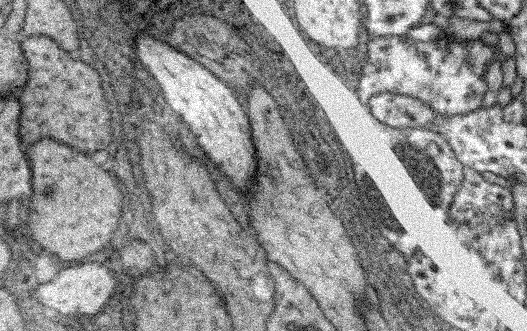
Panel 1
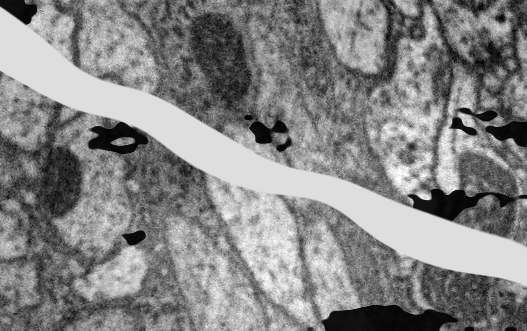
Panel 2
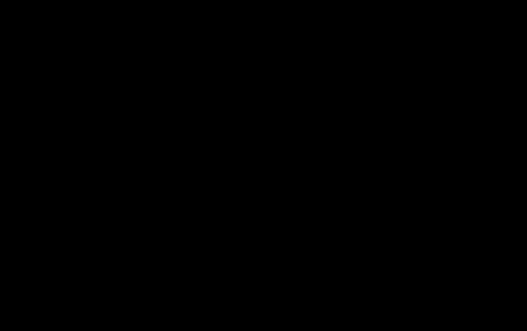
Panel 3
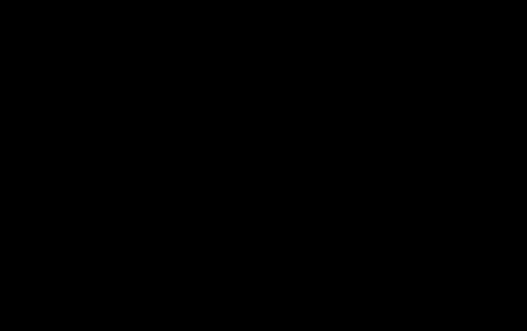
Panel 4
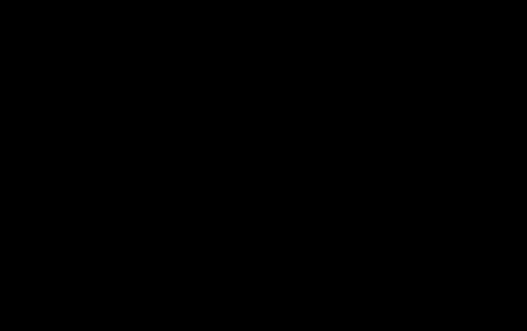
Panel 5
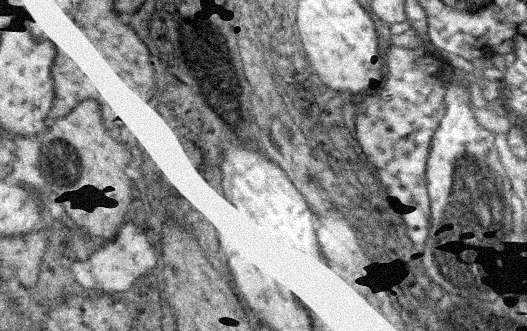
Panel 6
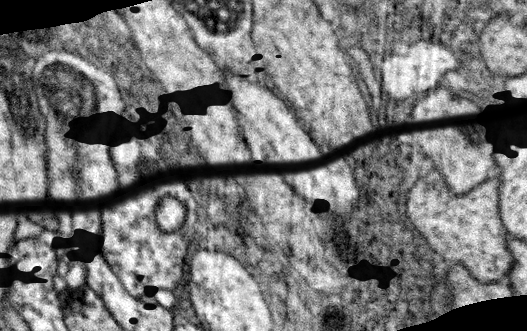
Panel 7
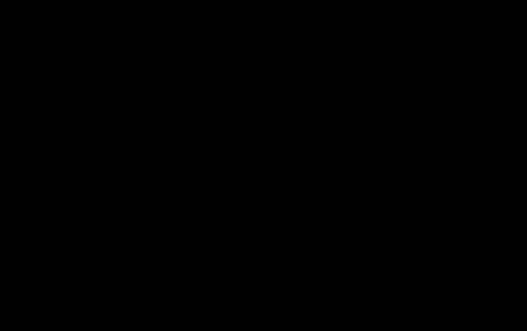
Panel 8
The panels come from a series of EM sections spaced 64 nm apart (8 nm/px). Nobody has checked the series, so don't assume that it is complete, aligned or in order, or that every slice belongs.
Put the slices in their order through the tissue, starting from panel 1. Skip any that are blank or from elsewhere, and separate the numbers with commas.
1, 7, 2, 6

